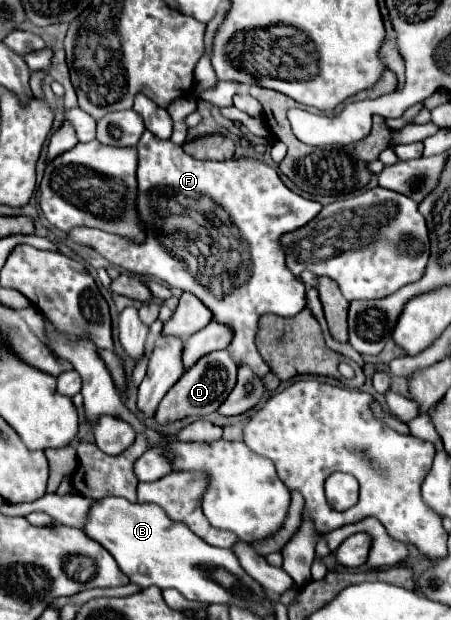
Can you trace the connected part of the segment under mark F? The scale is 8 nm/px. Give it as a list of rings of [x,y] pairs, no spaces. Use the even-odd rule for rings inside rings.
[[[143,132],[137,150],[139,150],[137,210],[147,230],[145,244],[133,244],[125,238],[93,228],[71,230],[69,238],[77,244],[95,248],[103,258],[107,258],[115,266],[135,274],[151,274],[173,288],[181,288],[183,292],[195,294],[211,310],[213,322],[225,324],[233,330],[233,340],[227,346],[227,352],[231,354],[233,362],[237,366],[247,364],[255,372],[255,376],[263,378],[269,372],[269,368],[255,346],[259,318],[263,314],[295,316],[299,310],[305,308],[305,286],[285,266],[285,254],[279,246],[279,236],[305,226],[311,218],[319,214],[323,206],[319,202],[301,198],[299,194],[291,192],[271,166],[255,158],[243,156],[225,162],[195,160],[189,154],[185,154],[181,146],[175,146],[171,140],[163,142],[155,138],[151,132]],[[189,250],[205,250],[205,256],[201,254],[197,256],[199,262],[197,272],[191,270],[189,262],[193,262],[193,258]],[[237,280],[245,282],[237,286]]]

